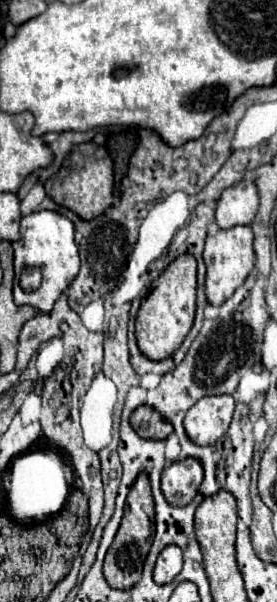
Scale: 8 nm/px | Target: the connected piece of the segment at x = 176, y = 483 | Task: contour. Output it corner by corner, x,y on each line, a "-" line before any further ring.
185,458
173,462
169,468
163,470
161,492
169,504
185,506
195,498
201,482
203,482
201,460

